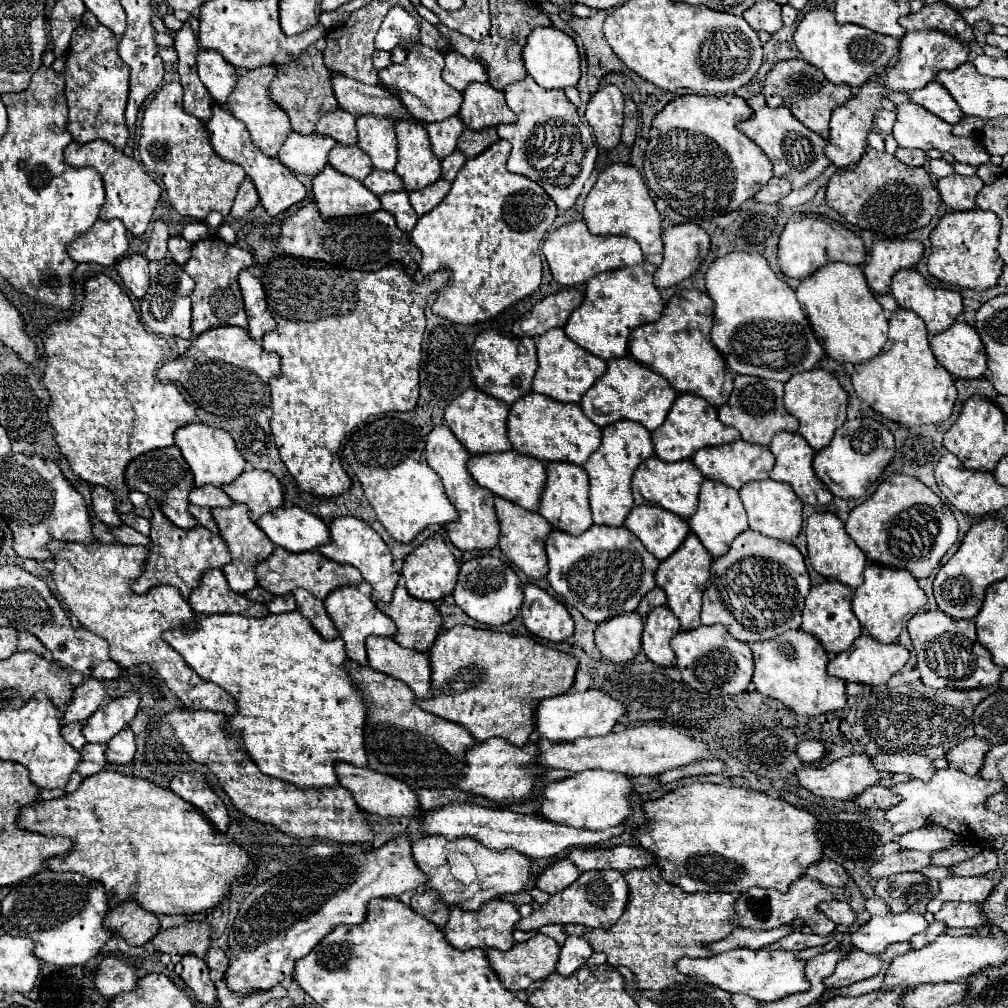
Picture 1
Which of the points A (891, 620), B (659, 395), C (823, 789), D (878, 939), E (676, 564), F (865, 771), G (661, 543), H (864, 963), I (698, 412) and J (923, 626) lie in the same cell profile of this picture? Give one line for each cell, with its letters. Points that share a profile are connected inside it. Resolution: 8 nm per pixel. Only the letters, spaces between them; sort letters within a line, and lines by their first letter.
A
B
C F
D
E
G
H
I
J

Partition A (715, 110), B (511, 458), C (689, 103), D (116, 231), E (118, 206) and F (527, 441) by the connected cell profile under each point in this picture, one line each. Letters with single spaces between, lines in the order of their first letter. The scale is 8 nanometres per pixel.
A C
B
D
E
F

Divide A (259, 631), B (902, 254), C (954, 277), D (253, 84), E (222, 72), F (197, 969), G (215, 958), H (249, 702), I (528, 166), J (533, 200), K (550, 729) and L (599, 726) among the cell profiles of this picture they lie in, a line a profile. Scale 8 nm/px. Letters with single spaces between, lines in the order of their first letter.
A H
B
C
D
E
F
G
I
J
K L

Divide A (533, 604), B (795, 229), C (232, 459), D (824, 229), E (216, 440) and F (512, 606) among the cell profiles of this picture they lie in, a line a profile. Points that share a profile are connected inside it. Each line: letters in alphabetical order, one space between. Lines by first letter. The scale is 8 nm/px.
A
B D
C E
F

